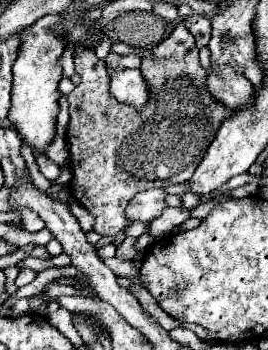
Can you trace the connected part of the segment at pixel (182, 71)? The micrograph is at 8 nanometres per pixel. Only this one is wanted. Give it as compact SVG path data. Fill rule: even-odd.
M182 22L166 40L152 48L152 52L158 56L158 60L150 60L150 68L146 66L146 62L142 62L142 74L150 82L150 106L146 108L126 106L110 94L110 76L106 72L106 64L96 58L92 48L76 46L74 56L80 84L68 94L70 122L66 142L74 176L74 184L70 186L70 190L72 196L94 216L92 230L96 230L100 236L114 238L114 246L122 244L122 240L126 238L126 226L130 226L130 220L126 218L128 202L142 190L188 182L198 168L206 148L214 140L222 118L228 118L232 114L206 90L206 70L200 66L194 36L186 30Z

